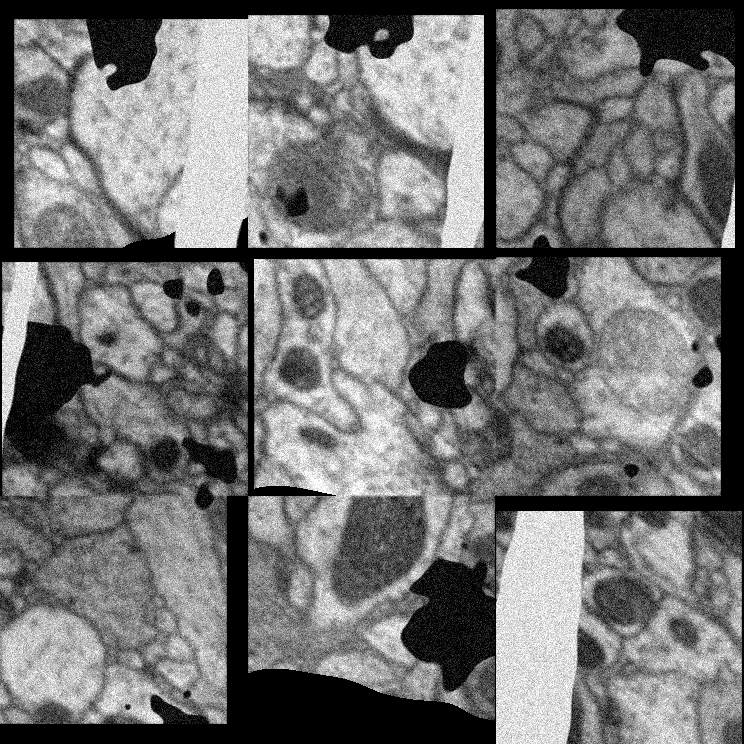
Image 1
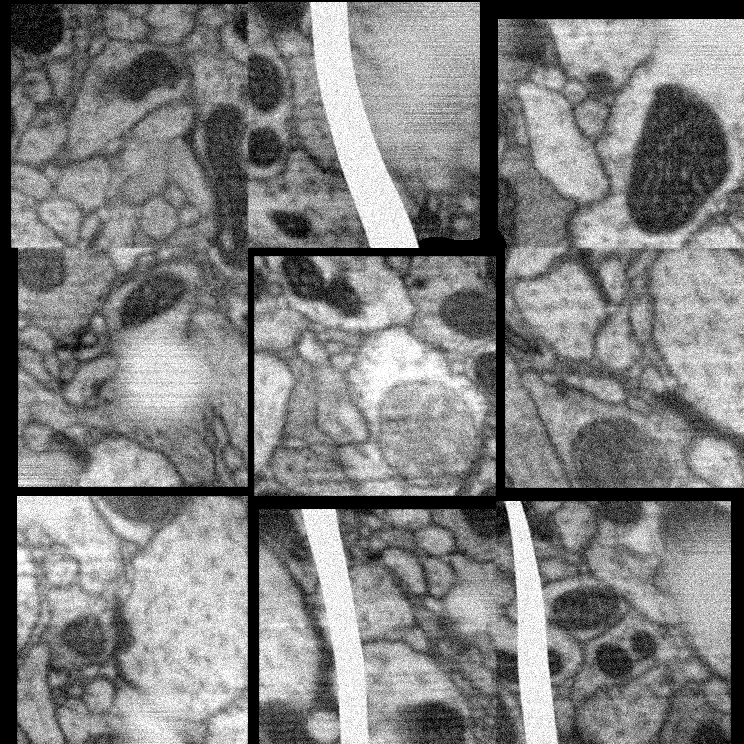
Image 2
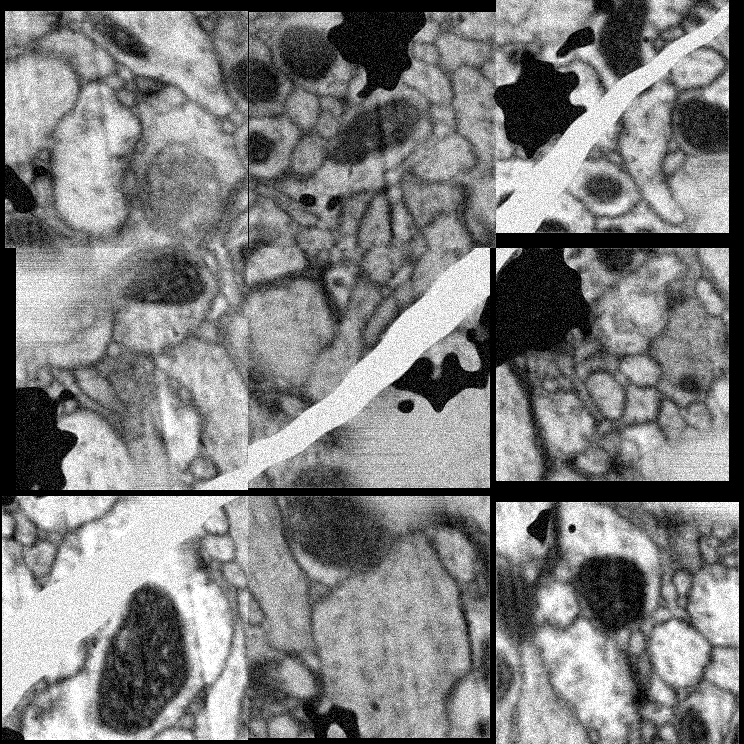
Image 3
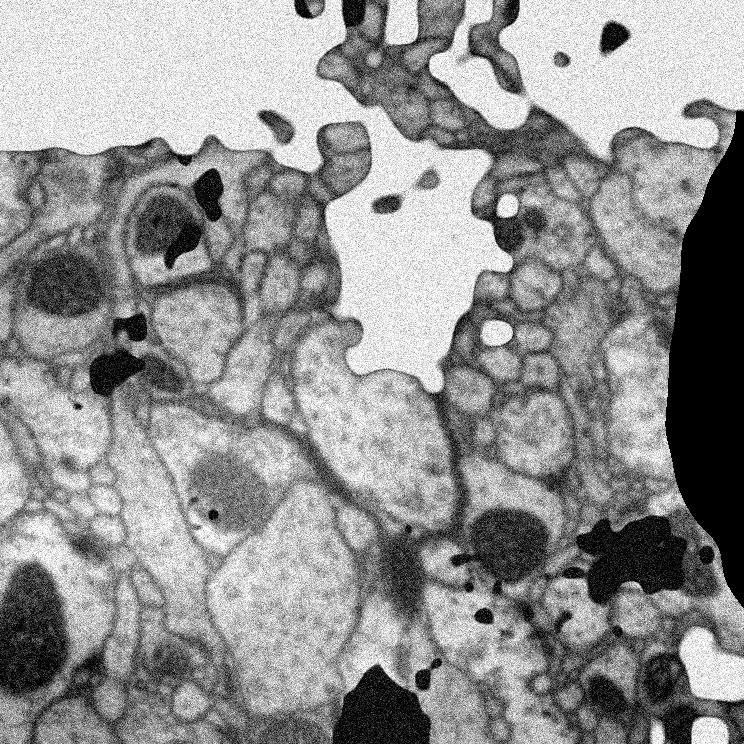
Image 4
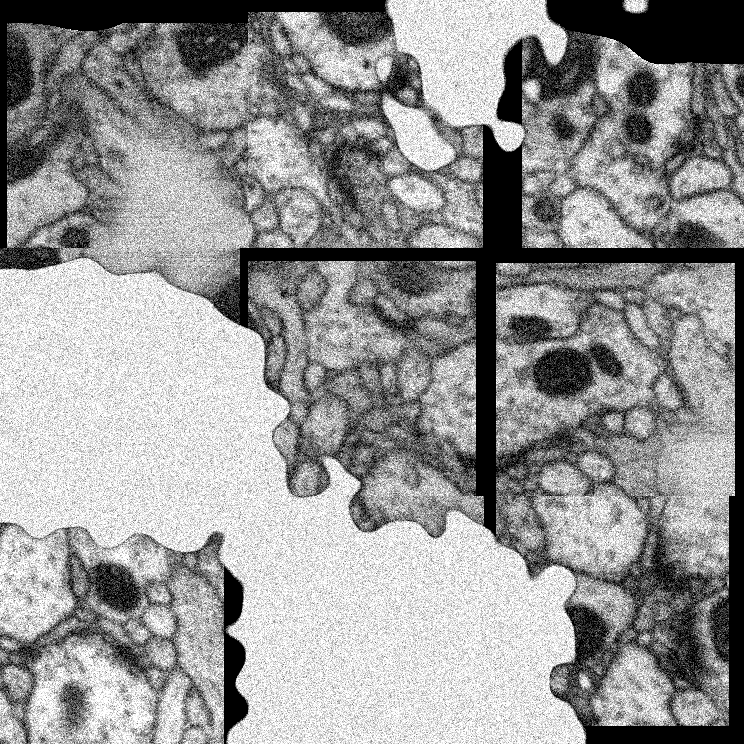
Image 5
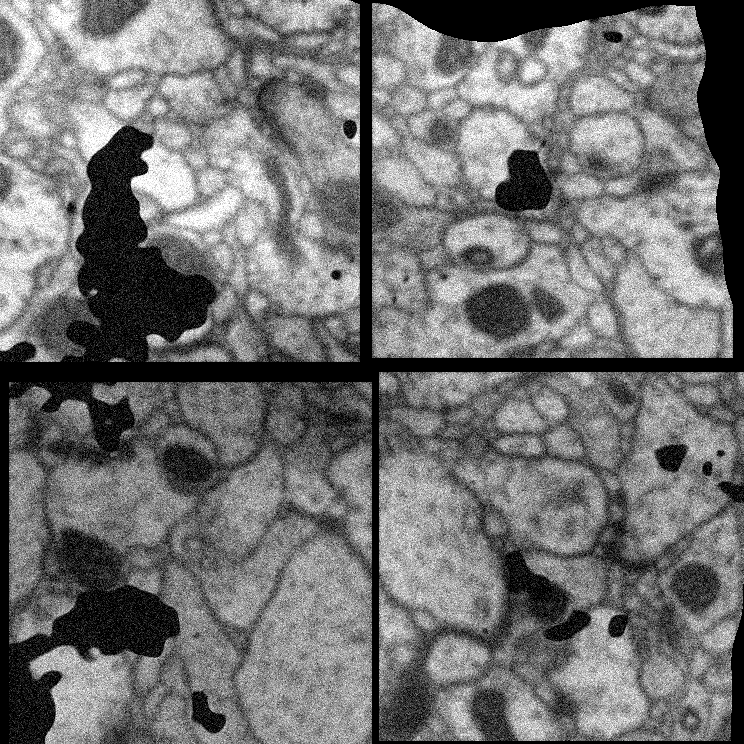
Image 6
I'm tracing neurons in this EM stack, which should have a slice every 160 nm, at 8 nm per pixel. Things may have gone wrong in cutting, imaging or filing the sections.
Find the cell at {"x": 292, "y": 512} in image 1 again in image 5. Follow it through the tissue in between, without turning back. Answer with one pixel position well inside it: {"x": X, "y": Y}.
{"x": 15, "y": 681}

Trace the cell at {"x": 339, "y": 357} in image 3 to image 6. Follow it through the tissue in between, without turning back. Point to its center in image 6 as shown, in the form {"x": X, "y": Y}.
{"x": 235, "y": 516}

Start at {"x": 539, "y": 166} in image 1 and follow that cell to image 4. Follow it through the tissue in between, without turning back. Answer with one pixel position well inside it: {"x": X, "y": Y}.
{"x": 219, "y": 236}

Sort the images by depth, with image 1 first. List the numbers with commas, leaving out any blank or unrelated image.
1, 2, 3, 4, 5, 6

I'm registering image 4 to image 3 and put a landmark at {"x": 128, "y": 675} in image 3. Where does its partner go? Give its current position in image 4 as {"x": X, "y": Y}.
{"x": 10, "y": 647}

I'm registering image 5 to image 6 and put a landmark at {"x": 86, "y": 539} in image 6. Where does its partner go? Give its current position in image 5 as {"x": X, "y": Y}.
{"x": 114, "y": 572}

